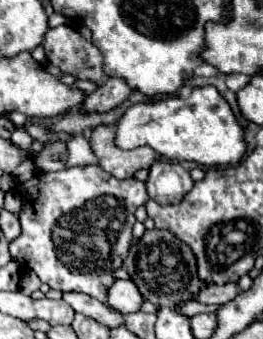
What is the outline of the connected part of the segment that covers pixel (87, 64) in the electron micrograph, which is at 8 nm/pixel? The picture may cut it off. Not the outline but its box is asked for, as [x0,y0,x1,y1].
[43,24,107,84]

